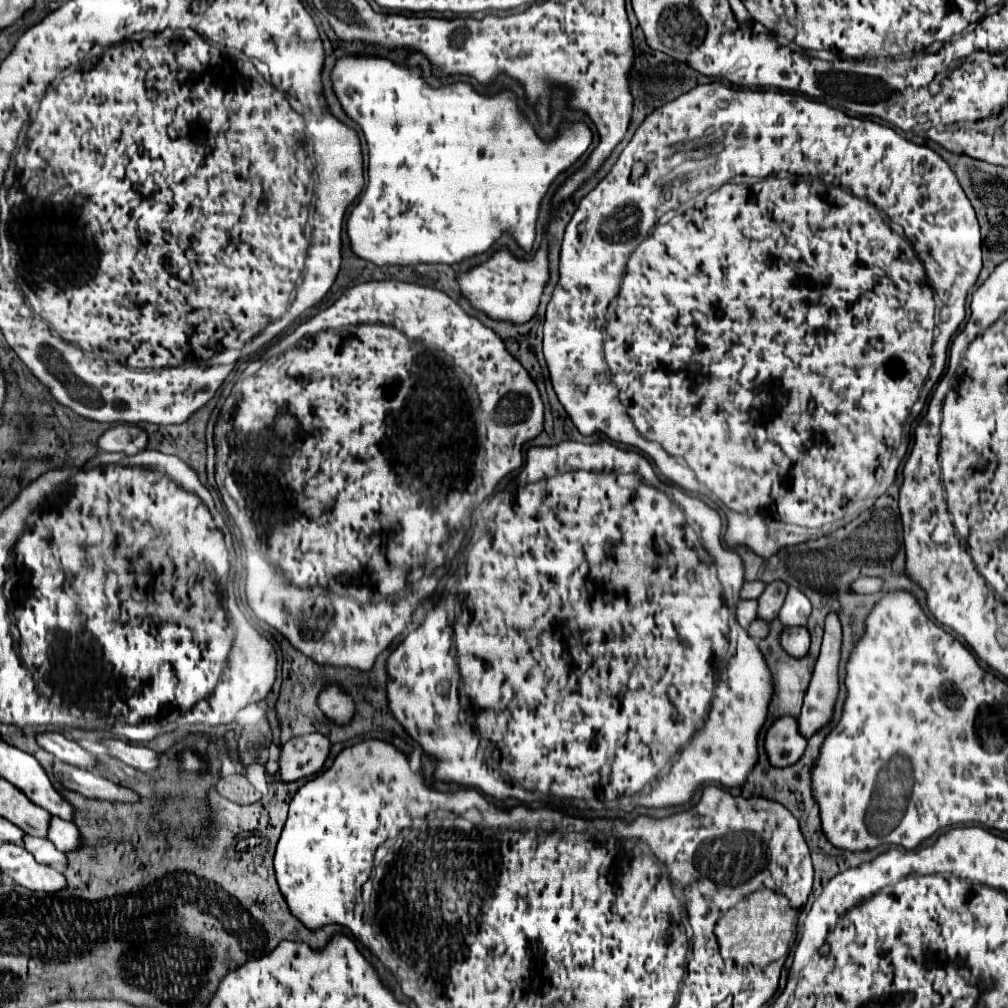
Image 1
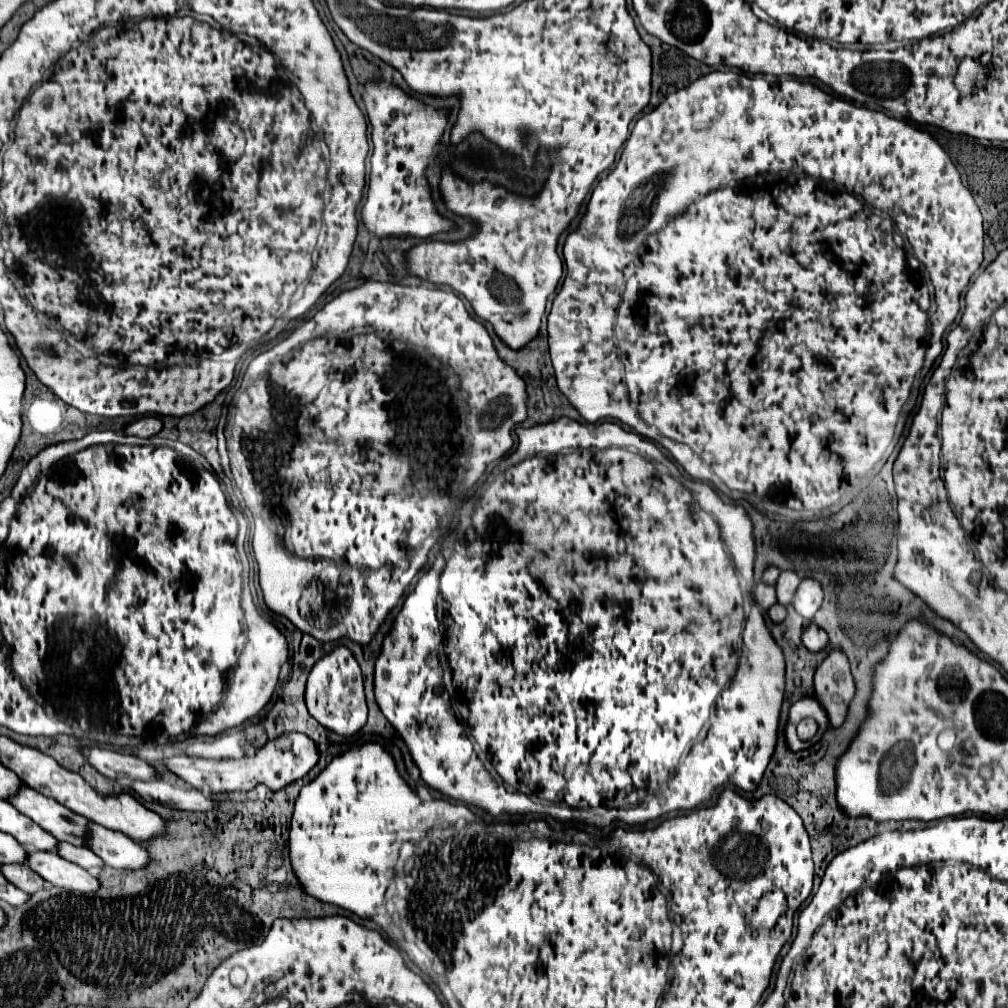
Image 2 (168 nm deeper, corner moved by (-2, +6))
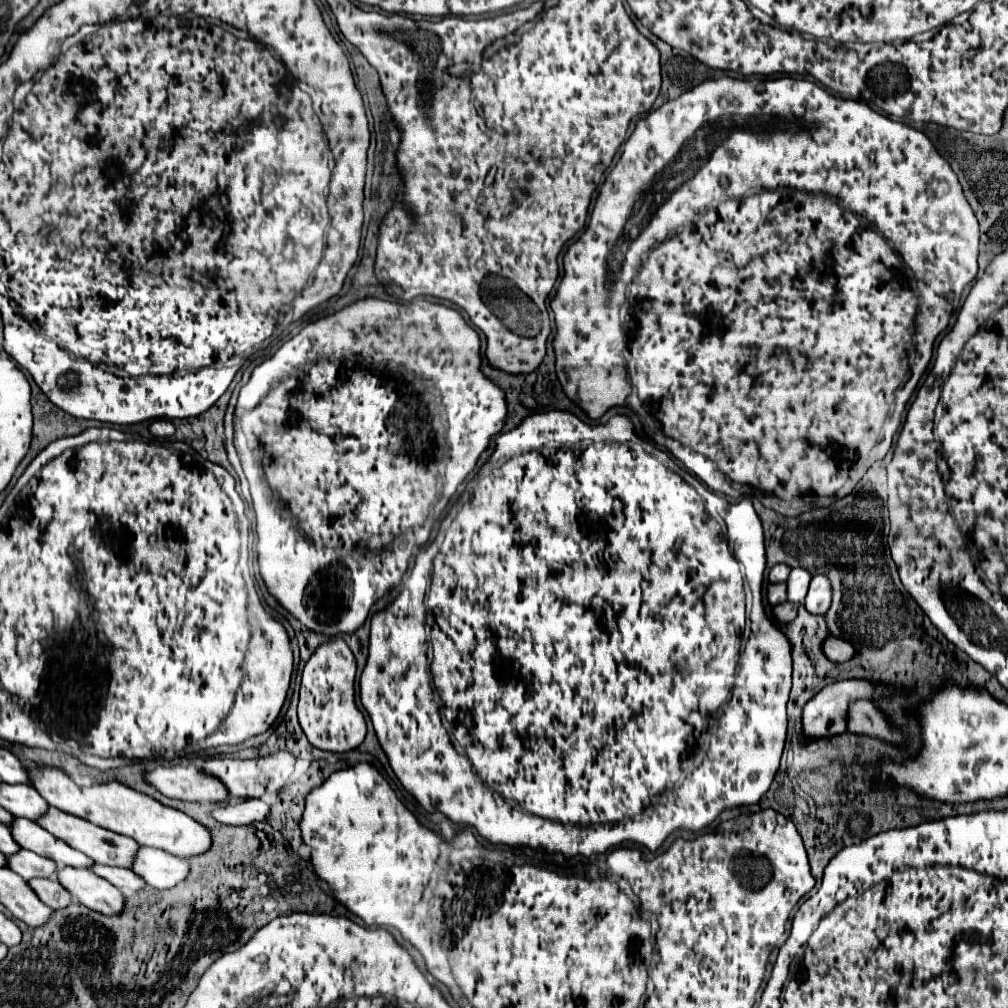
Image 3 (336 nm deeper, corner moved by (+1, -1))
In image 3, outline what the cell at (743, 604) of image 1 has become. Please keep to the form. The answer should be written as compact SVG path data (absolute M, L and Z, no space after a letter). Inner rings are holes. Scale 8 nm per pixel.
M775 583L775 585L769 585L767 587L767 603L773 607L773 605L779 605L785 601L785 583Z

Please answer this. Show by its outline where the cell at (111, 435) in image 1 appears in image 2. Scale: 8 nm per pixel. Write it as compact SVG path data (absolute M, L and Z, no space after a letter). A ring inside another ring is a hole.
M144 416L144 418L138 418L136 422L132 422L126 428L126 434L134 434L134 436L140 436L140 438L150 438L150 436L156 436L160 430L162 430L162 420L160 418Z

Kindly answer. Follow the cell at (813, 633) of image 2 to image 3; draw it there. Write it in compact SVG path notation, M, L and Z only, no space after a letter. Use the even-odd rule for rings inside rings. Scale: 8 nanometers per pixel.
M829 635L825 639L825 643L823 643L823 653L825 653L825 657L829 657L829 661L845 663L845 661L849 661L853 657L853 647L847 641Z

